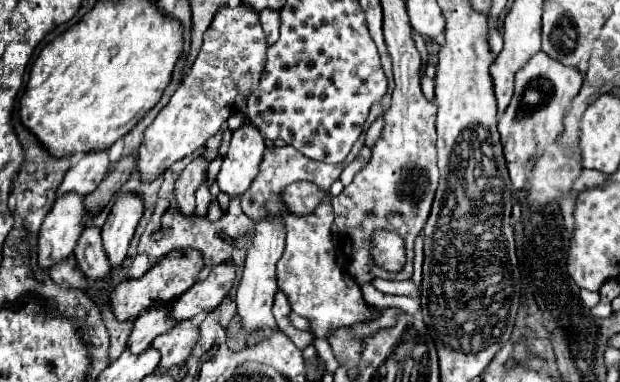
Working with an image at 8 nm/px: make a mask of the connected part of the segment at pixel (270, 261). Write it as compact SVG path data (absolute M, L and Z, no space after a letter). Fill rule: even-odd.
M263 218L263 220L253 220L255 224L255 234L251 248L247 250L245 258L245 268L241 282L237 286L237 310L243 322L243 330L249 334L259 332L261 328L271 328L275 330L275 318L271 314L273 298L277 292L277 278L275 278L275 266L281 258L283 246L285 246L285 234L283 234L283 222L279 218Z

